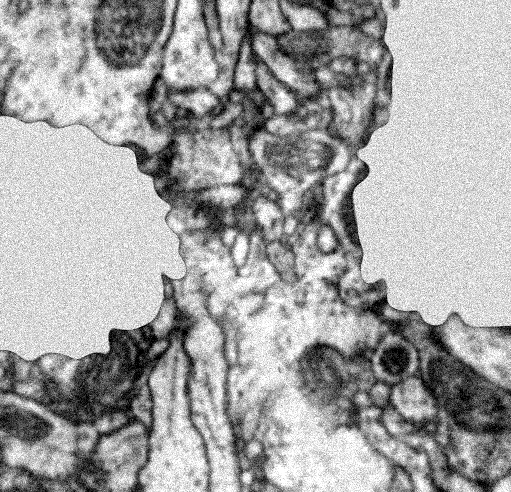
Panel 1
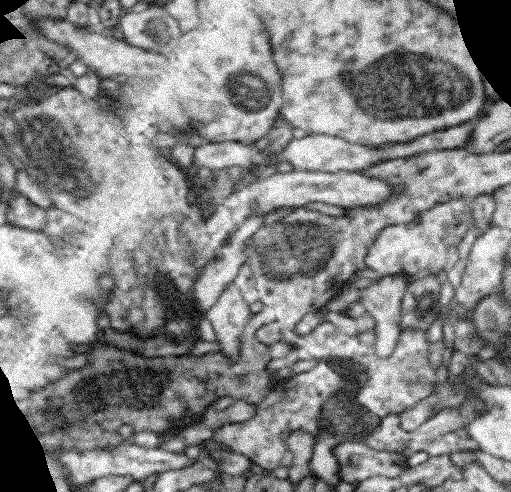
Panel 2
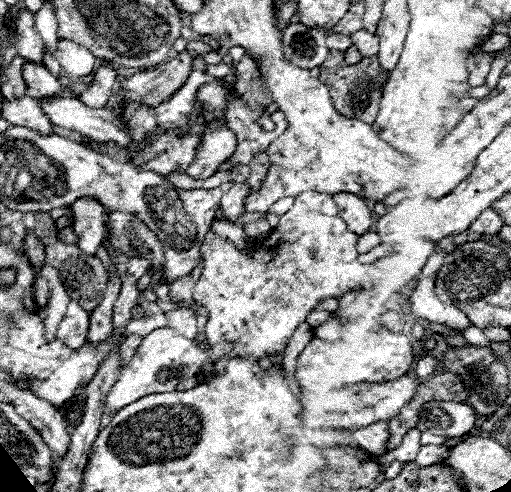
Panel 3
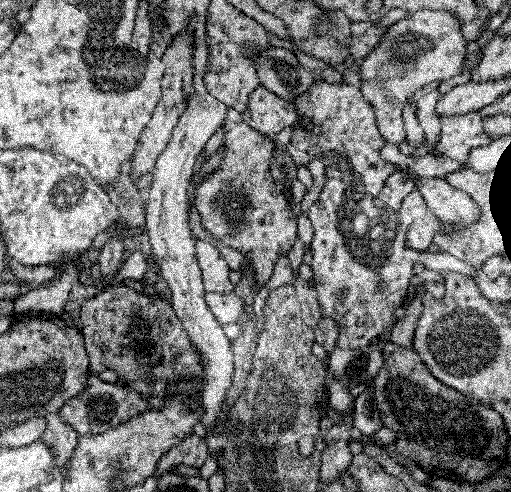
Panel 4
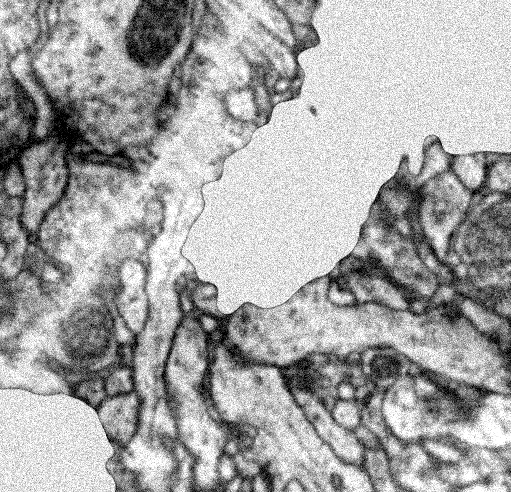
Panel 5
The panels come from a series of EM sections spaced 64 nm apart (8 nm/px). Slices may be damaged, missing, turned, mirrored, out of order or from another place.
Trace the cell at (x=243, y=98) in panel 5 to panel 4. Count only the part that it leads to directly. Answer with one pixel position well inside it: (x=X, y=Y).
(x=157, y=133)

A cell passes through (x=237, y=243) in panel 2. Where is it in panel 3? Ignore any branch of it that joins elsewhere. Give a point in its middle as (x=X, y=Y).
(x=321, y=149)

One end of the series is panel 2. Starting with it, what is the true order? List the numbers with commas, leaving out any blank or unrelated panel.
2, 4, 1, 3, 5

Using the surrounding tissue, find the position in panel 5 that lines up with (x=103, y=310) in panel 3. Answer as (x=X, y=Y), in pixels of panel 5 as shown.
(x=295, y=44)

